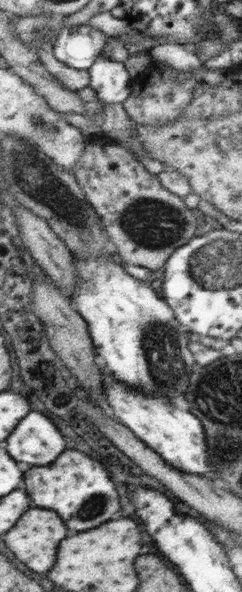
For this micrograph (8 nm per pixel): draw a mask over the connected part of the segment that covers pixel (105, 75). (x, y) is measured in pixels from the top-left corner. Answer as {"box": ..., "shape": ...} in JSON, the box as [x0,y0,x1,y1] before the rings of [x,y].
{"box":[87,54,130,105],"shape":[[[100,54],[87,69],[90,87],[96,91],[96,100],[103,105],[123,102],[130,95],[130,73],[124,62],[114,61]]]}

